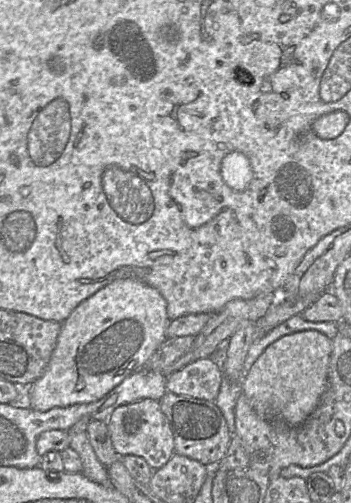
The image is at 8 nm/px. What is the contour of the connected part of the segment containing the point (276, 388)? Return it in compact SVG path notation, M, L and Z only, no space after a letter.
M306 330L283 336L279 338L277 341L273 342L271 345L269 345L251 366L249 372L247 374L244 374L242 380L242 392L248 398L258 416L263 420L267 422L281 421L290 426L299 426L302 423L304 423L304 421L315 410L315 408L319 403L321 395L327 388L328 369L331 352L332 352L332 339L319 333L318 331Z

